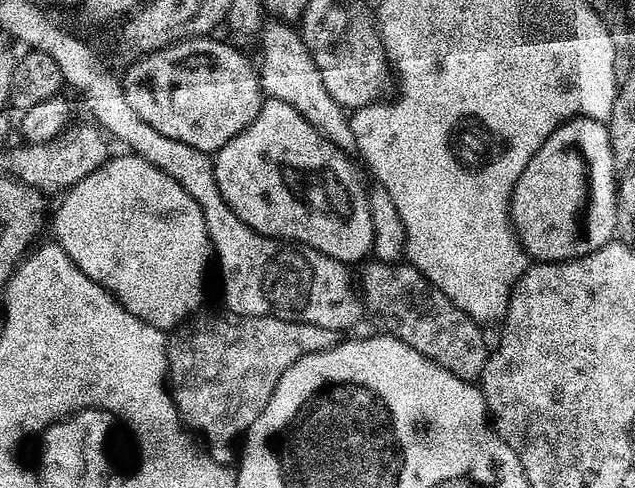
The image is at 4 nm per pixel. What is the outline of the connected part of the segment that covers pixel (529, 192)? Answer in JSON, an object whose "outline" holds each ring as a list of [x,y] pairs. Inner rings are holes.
{"outline":[[[577,116],[574,120],[568,120],[566,124],[560,124],[555,131],[539,146],[539,154],[529,156],[524,161],[519,182],[515,182],[515,190],[509,193],[509,220],[513,226],[513,232],[521,243],[521,249],[526,257],[533,262],[556,262],[558,260],[574,260],[583,258],[603,246],[607,246],[614,239],[617,232],[617,182],[618,171],[613,163],[613,151],[609,141],[609,129],[602,121],[592,120],[586,116]]]}

